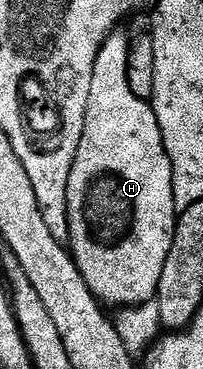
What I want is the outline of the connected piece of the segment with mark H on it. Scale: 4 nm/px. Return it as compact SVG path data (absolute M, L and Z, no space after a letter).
M118 34L106 38L92 69L83 136L72 161L67 187L68 250L88 289L99 303L113 309L138 307L157 296L176 222L174 170L164 149L156 113L147 100L133 95L128 85L130 39Z

